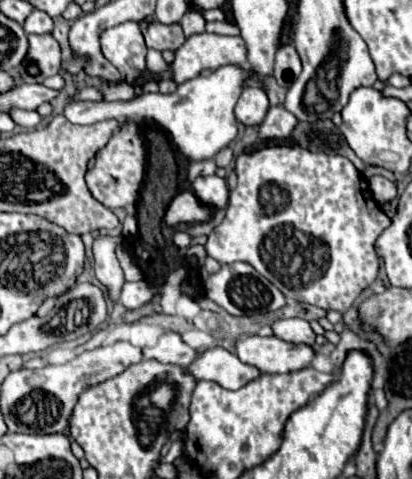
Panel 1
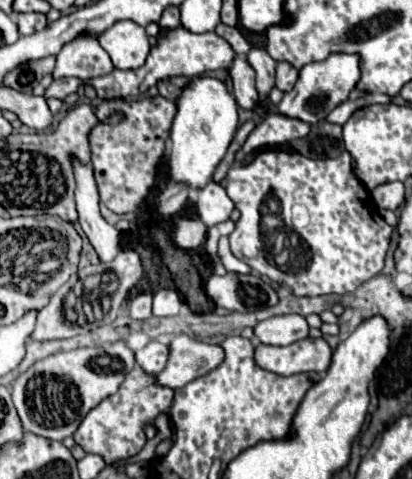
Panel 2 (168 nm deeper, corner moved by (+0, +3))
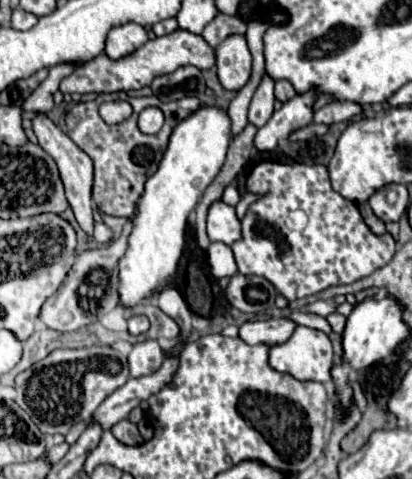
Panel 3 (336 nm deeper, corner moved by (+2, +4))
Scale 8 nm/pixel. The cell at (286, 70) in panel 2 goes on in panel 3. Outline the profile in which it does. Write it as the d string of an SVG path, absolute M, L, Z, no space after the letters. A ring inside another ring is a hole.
M276 80L276 98L280 102L290 100L294 94L296 94L296 90L294 90L294 86L288 80Z

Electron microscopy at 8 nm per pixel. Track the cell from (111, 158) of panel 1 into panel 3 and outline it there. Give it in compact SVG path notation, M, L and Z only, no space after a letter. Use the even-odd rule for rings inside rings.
M116 92L116 94L100 94L96 100L92 100L92 102L80 102L80 104L76 104L72 110L68 110L68 114L66 114L68 136L70 136L70 138L92 158L92 162L94 162L92 200L96 202L96 206L98 206L100 212L110 214L110 216L126 216L126 218L130 218L130 216L134 214L136 202L138 202L140 196L144 194L144 182L146 182L148 176L152 176L152 172L158 168L160 156L162 156L162 152L164 152L164 148L166 148L166 144L168 144L168 136L170 136L172 128L174 128L180 120L184 120L184 116L192 114L196 108L200 108L200 104L204 104L204 102L200 102L198 98L182 98L182 100L174 100L174 102L162 102L162 100L156 98L156 96L150 96L150 98L130 98L130 96L126 96L124 92ZM106 100L126 100L126 102L130 102L132 108L134 108L132 116L130 116L128 120L124 120L122 124L114 124L114 126L106 124L106 122L100 118L100 114L98 114L98 106L100 106L102 102L106 102ZM150 106L160 108L160 110L164 112L164 116L166 116L166 122L164 122L164 126L162 126L162 130L160 130L158 134L146 136L146 134L140 132L140 128L138 128L138 114L140 114L144 108L150 108Z

